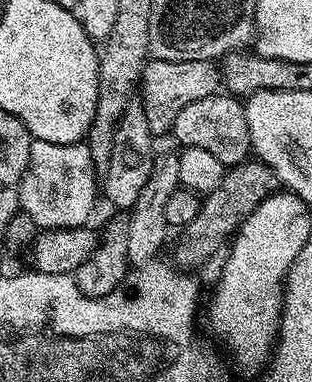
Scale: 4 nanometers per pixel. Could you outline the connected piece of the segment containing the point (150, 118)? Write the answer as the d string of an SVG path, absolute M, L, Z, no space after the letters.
M152 58L144 66L138 87L138 101L142 104L146 124L153 136L167 135L171 131L178 112L194 100L217 93L221 89L222 79L216 62L202 60L162 60Z

